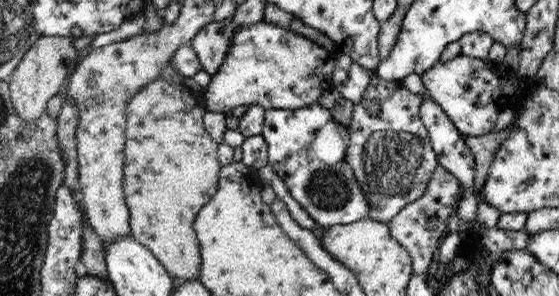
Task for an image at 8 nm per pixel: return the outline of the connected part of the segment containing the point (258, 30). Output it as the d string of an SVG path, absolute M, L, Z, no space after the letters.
M263 20L255 25L234 27L236 31L225 63L202 94L207 110L227 115L239 105L252 104L259 104L265 110L301 109L317 104L317 99L331 88L336 66L334 50L325 50L311 39Z

